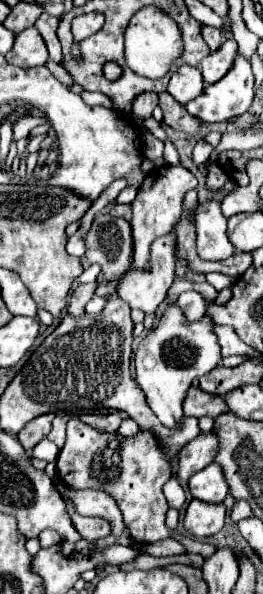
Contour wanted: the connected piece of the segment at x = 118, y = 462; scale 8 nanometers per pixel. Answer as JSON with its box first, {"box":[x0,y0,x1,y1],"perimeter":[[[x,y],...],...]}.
{"box":[58,418,218,559],"perimeter":[[[72,418],[68,422],[66,444],[58,454],[58,478],[74,490],[100,490],[110,494],[122,510],[124,522],[130,530],[130,536],[138,544],[150,544],[162,538],[178,538],[184,544],[187,552],[200,554],[204,559],[213,555],[218,549],[215,545],[199,542],[178,532],[170,532],[164,524],[168,502],[162,494],[162,486],[172,476],[170,464],[164,458],[156,436],[148,430],[140,430],[136,436],[102,434],[92,426]]]}

